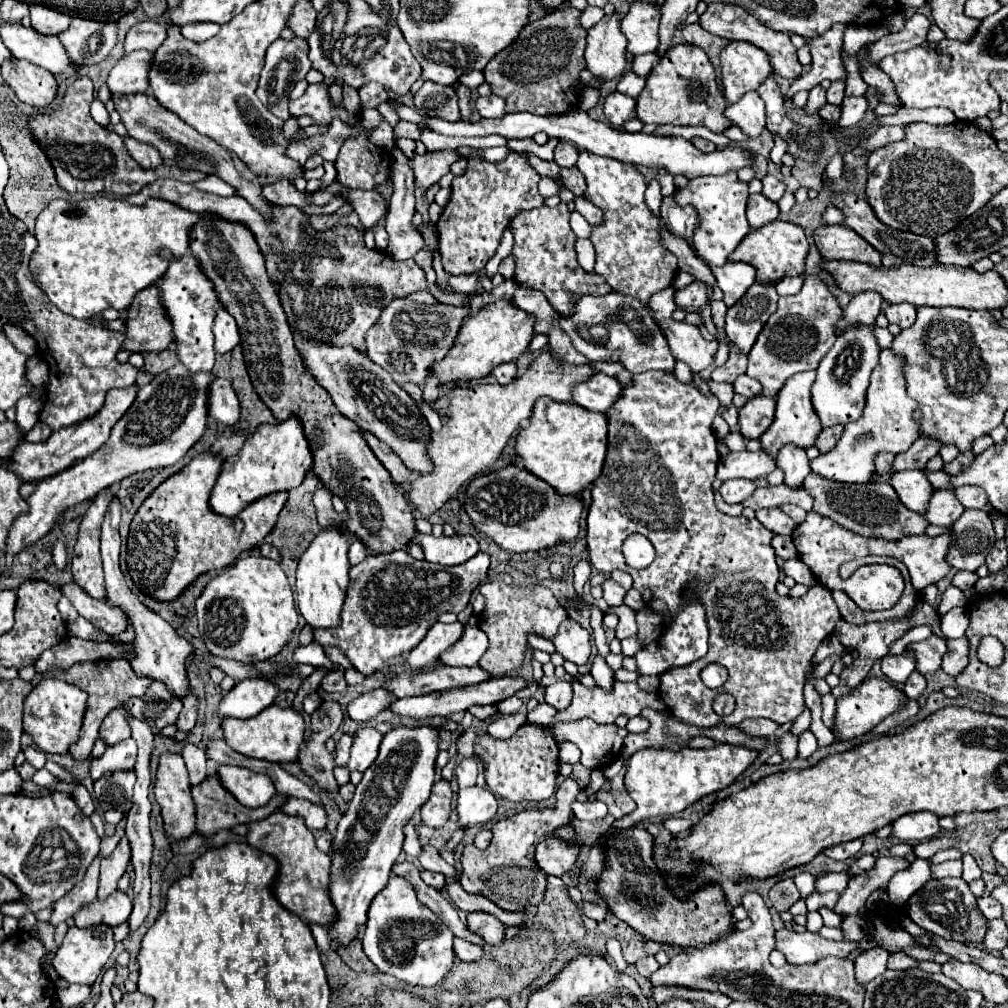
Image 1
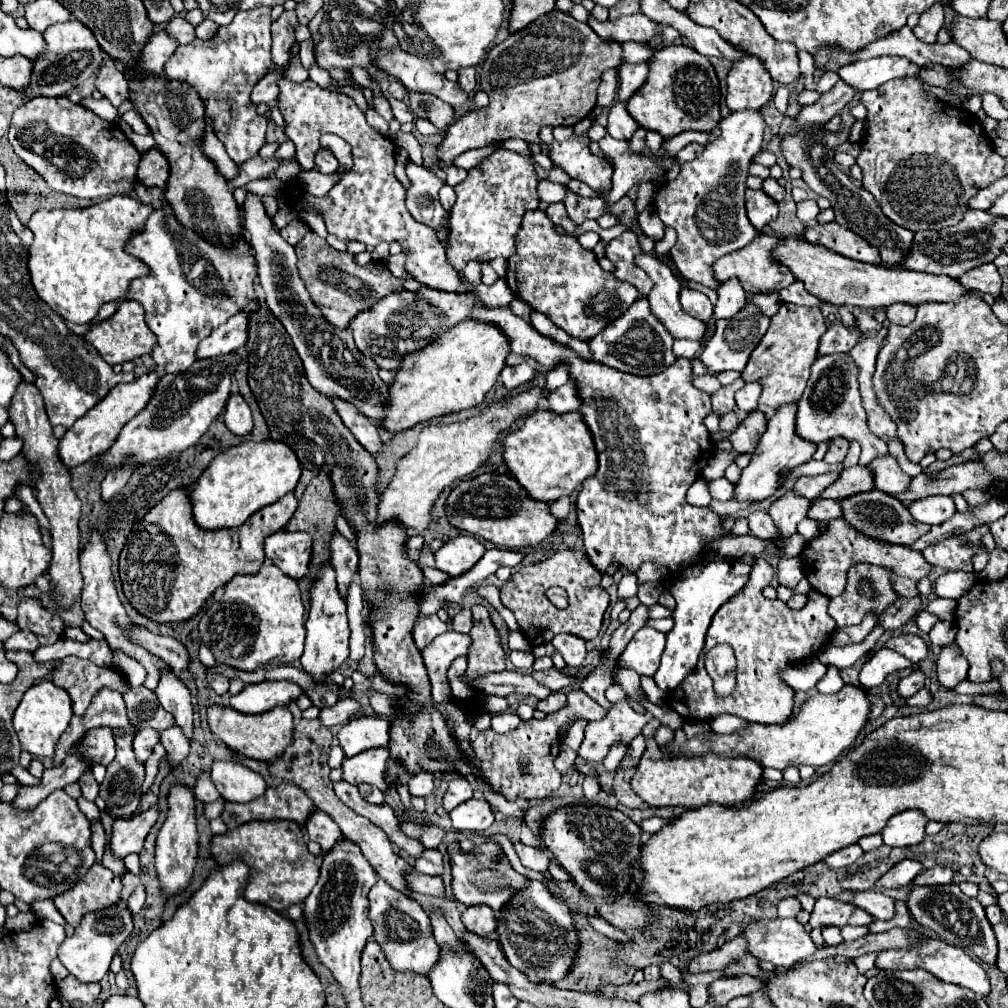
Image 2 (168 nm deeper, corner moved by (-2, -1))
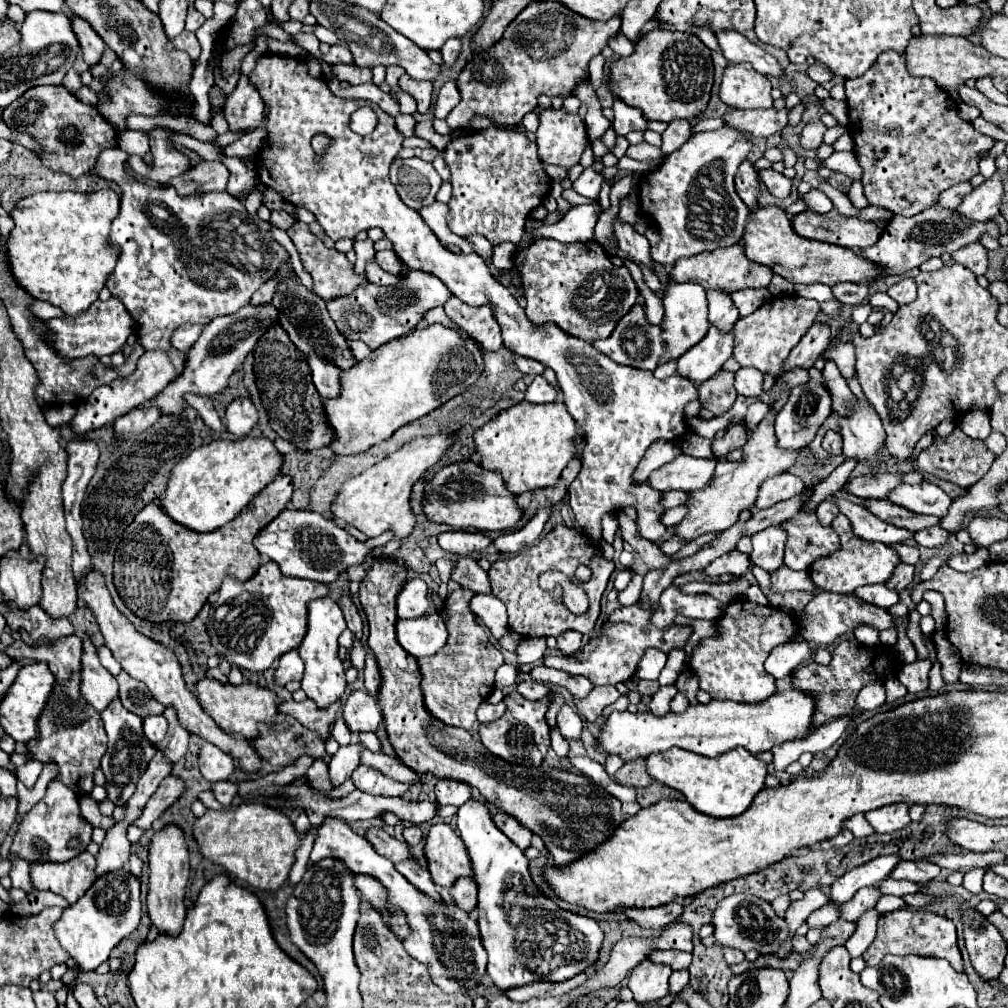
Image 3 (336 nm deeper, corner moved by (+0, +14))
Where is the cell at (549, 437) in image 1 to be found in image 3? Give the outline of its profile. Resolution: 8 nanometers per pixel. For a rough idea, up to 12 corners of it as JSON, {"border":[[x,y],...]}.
{"border":[[522,401],[476,429],[480,467],[518,495],[576,455],[564,403]]}

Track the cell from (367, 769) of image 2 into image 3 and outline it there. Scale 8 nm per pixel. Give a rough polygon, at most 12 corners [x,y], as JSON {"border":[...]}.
{"border":[[364,745],[340,747],[328,763],[330,783],[338,787],[360,765]]}

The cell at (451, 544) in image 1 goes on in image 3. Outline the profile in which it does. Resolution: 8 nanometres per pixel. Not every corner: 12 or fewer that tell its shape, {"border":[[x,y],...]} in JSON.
{"border":[[446,531],[438,545],[452,557],[484,551],[492,539],[472,531]]}

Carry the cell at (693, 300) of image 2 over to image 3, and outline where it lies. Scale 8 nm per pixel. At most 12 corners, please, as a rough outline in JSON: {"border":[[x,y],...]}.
{"border":[[670,283],[664,293],[662,363],[708,333],[706,291]]}

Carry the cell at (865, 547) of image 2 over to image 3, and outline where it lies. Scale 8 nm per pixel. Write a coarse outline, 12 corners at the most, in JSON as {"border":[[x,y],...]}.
{"border":[[836,515],[840,551],[814,561],[820,591],[850,595],[884,583],[900,557],[884,543],[854,537]]}

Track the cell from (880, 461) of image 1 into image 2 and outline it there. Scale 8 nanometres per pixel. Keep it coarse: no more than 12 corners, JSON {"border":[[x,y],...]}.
{"border":[[848,352],[820,356],[798,402],[810,442],[858,440],[862,466],[888,446],[866,424]]}

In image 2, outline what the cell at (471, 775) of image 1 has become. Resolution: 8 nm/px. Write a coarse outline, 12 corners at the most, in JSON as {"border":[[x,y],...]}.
{"border":[[464,776],[450,780],[444,808],[450,812],[470,800],[474,790]]}

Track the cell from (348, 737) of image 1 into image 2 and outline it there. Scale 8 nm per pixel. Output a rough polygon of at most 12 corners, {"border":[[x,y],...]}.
{"border":[[360,716],[338,730],[344,754],[390,742],[390,720]]}

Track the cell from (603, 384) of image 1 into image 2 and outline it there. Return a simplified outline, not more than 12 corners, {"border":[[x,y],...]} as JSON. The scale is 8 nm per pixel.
{"border":[[576,380],[548,394],[548,408],[556,414],[580,410]]}

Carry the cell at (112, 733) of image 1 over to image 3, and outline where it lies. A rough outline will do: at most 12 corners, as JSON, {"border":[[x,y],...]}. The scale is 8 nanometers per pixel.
{"border":[[76,677],[54,689],[28,759],[58,765],[78,797],[106,753],[100,713],[76,701]]}

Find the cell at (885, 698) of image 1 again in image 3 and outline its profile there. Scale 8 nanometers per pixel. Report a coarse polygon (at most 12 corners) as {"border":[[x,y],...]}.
{"border":[[796,689],[710,701],[662,717],[610,713],[596,747],[624,763],[672,745],[756,755],[810,733]]}

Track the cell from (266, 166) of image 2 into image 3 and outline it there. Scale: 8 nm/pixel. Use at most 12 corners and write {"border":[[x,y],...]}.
{"border":[[200,161],[176,177],[180,197],[226,191],[230,173],[220,161]]}

